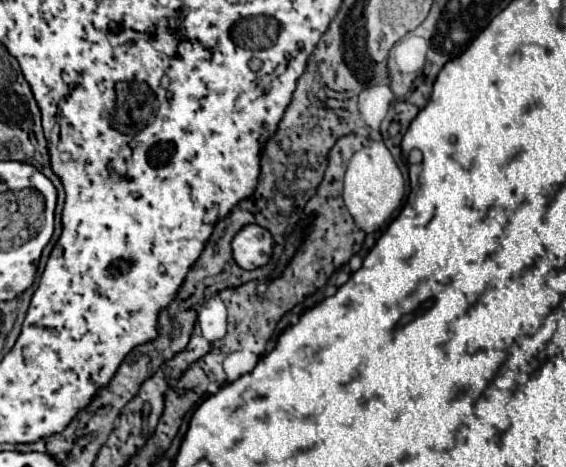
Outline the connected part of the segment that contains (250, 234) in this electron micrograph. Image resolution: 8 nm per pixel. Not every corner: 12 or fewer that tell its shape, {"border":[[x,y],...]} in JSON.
{"border":[[260,225],[242,227],[232,239],[242,269],[268,263],[272,235]]}

